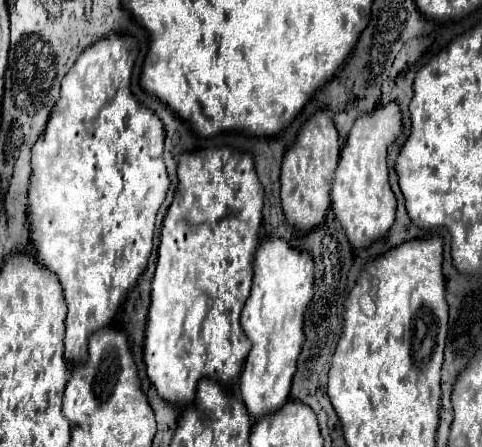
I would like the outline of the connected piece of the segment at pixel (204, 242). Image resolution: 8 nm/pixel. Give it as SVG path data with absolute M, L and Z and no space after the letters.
M220 147L204 150L196 150L182 153L180 161L178 161L178 191L176 197L164 217L164 225L162 225L162 237L160 237L160 247L158 247L158 263L156 263L156 273L152 279L152 303L148 309L148 323L146 323L146 339L144 339L144 363L146 363L146 373L150 383L154 385L154 389L158 391L158 395L174 405L192 405L196 399L196 387L198 381L202 377L210 377L216 379L222 385L230 385L232 381L238 379L244 359L248 357L248 351L252 347L252 343L248 341L242 325L240 325L240 313L242 307L250 295L250 287L252 287L252 261L254 261L254 253L256 247L260 243L258 239L258 231L260 231L260 223L262 223L262 203L264 203L264 189L262 183L256 175L254 169L254 159L250 153L240 153L236 149L230 147Z

